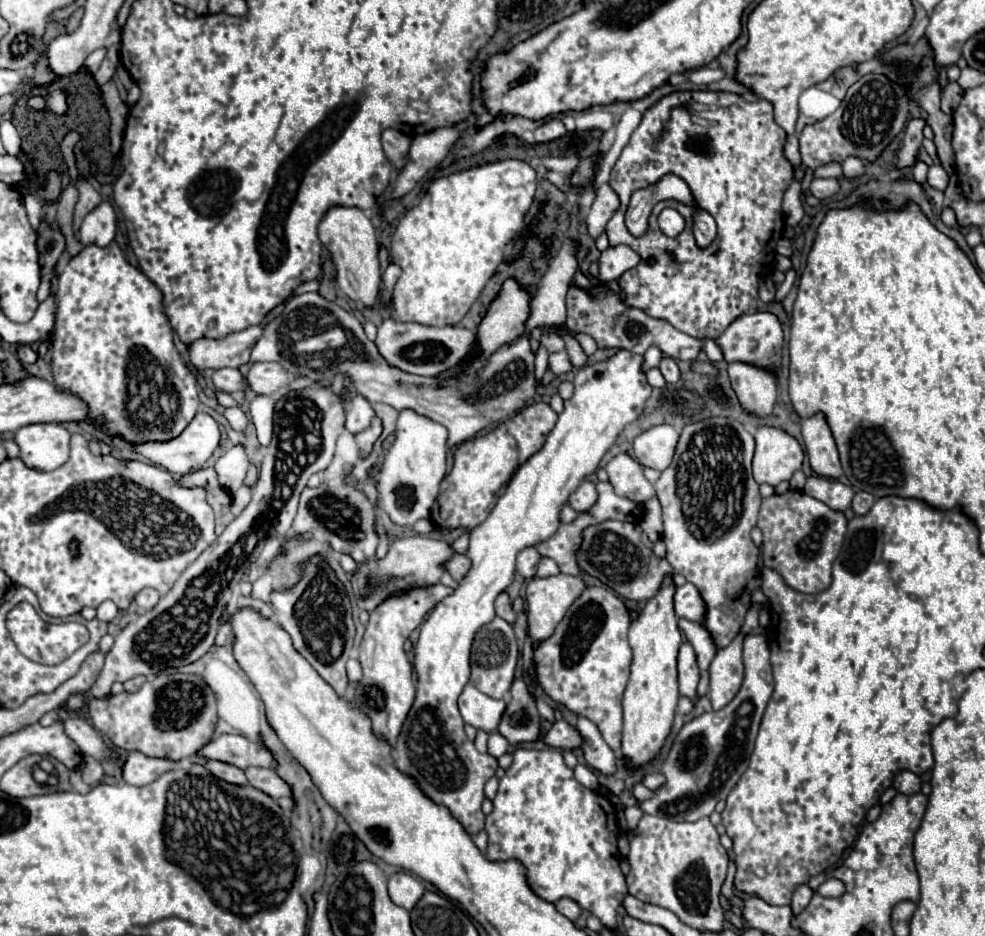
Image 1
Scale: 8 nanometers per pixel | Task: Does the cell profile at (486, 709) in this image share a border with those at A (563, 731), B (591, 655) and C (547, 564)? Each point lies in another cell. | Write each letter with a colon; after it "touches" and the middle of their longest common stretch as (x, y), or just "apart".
A: apart
B: apart
C: apart

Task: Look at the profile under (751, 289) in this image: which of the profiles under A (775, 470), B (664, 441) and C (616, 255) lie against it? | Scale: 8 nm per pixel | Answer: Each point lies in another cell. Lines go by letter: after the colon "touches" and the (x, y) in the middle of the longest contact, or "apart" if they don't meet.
A: apart
B: apart
C: touches (633, 251)

